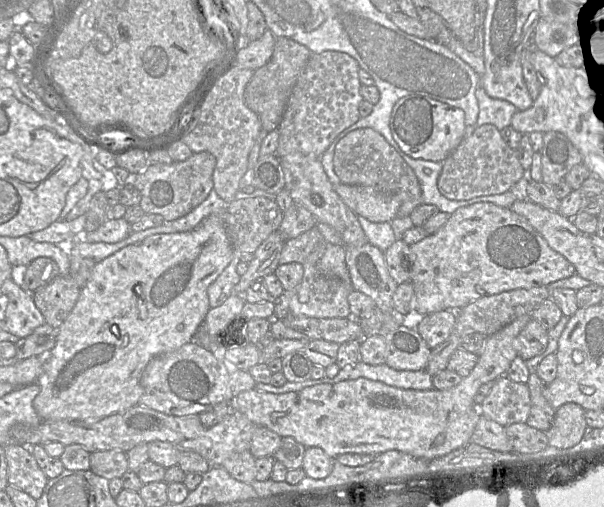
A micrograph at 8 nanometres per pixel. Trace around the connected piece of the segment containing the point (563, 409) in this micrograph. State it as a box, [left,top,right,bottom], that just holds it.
[546,403,588,449]

